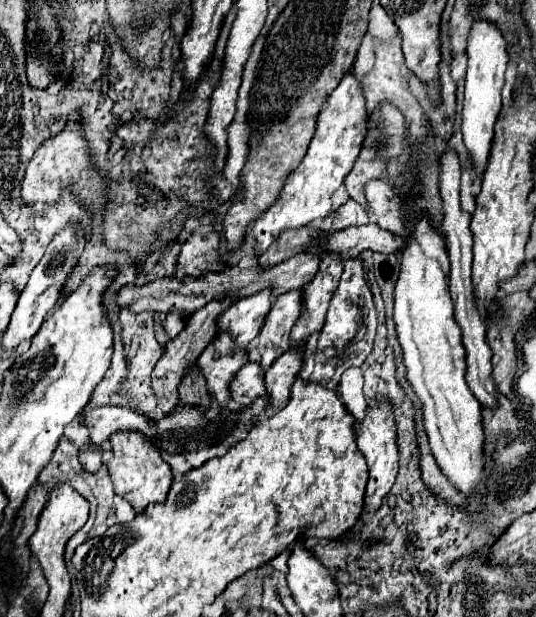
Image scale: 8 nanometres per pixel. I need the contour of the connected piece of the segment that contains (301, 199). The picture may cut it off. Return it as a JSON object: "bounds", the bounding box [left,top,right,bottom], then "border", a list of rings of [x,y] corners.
{"bounds":[254,73,366,259],"border":[[[348,73],[340,85],[332,91],[328,101],[322,105],[318,115],[318,127],[310,141],[308,153],[304,161],[298,165],[294,173],[290,173],[280,199],[254,223],[254,251],[256,259],[266,251],[282,231],[286,229],[300,229],[310,225],[318,217],[326,217],[332,211],[332,193],[344,183],[344,177],[354,167],[358,153],[362,149],[362,125],[366,121],[366,107],[362,89],[356,83],[354,75]]]}

